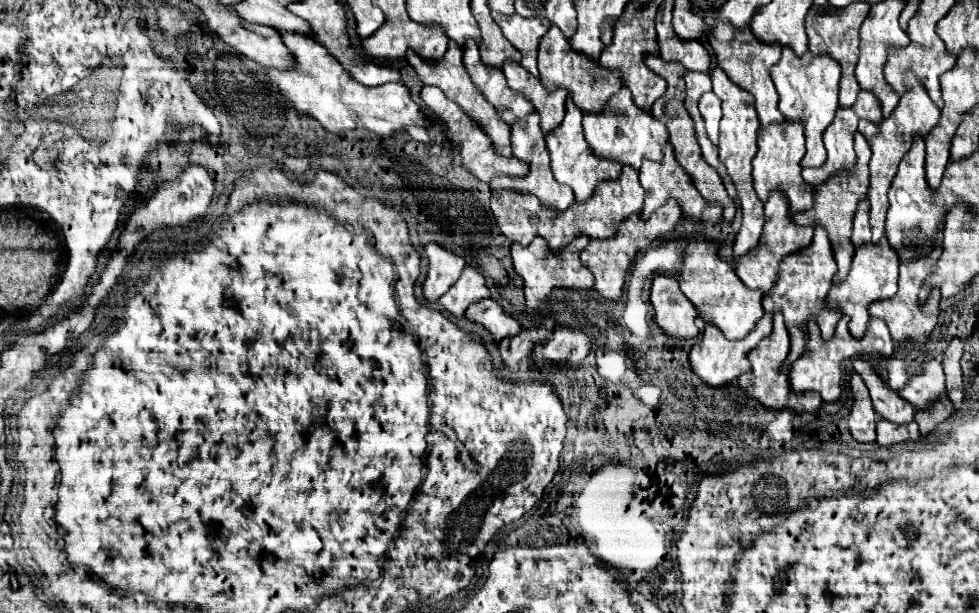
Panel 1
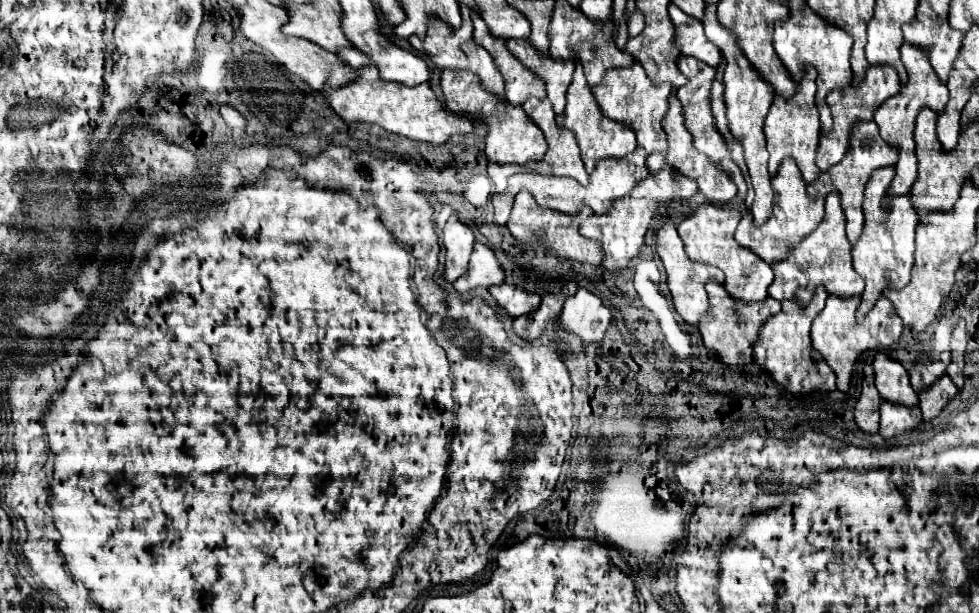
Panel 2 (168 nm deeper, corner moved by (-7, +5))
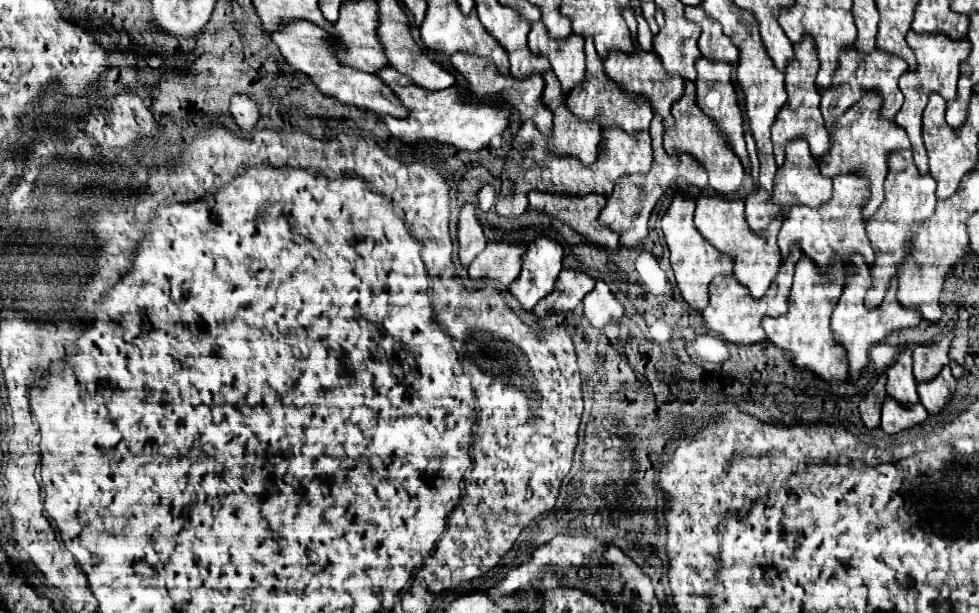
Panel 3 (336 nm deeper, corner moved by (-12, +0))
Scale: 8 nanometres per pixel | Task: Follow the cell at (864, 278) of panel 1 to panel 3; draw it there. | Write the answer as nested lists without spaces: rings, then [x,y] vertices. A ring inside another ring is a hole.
[[[896,151],[888,155],[888,177],[886,177],[886,197],[880,209],[874,213],[872,221],[868,221],[866,231],[872,243],[872,249],[876,253],[876,261],[870,269],[872,273],[872,285],[866,293],[866,307],[874,309],[882,303],[882,297],[890,285],[890,281],[898,275],[898,263],[906,257],[906,247],[910,245],[912,235],[922,225],[922,219],[932,217],[934,205],[936,205],[936,181],[932,181],[930,175],[920,175],[912,151]]]

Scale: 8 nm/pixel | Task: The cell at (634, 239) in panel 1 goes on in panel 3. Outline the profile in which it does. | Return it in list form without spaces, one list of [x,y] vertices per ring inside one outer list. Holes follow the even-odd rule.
[[[660,117],[652,119],[650,137],[652,137],[652,145],[654,145],[652,169],[648,173],[644,173],[644,175],[636,173],[636,175],[620,177],[620,181],[616,181],[616,189],[612,191],[612,197],[608,197],[608,203],[602,209],[602,213],[600,213],[600,221],[602,223],[608,223],[616,231],[620,231],[620,245],[624,245],[624,247],[636,247],[642,239],[648,237],[650,213],[652,213],[656,201],[668,189],[670,181],[676,181],[678,177],[682,177],[682,179],[688,179],[688,183],[696,185],[698,189],[706,189],[708,187],[708,173],[706,173],[706,169],[702,169],[702,165],[692,155],[680,153],[680,151],[676,151],[674,155],[668,155],[664,151],[664,147],[662,147],[662,123],[660,123]]]

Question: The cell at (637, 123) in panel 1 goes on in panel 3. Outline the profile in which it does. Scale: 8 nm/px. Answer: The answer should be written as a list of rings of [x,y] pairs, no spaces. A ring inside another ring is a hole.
[[[628,5],[628,9],[624,9],[624,19],[626,19],[626,25],[630,29],[630,35],[632,35],[632,41],[636,45],[636,49],[632,53],[620,53],[616,49],[612,49],[612,53],[604,59],[604,67],[606,67],[606,73],[612,81],[616,81],[622,89],[630,91],[630,93],[638,93],[642,97],[646,97],[652,105],[654,111],[658,111],[662,117],[664,117],[664,125],[672,125],[672,115],[670,115],[670,109],[672,109],[672,103],[678,101],[682,95],[684,95],[684,79],[678,75],[678,73],[668,73],[662,65],[660,65],[660,59],[656,57],[656,53],[652,51],[644,51],[638,47],[638,41],[636,41],[636,15],[634,15],[634,9]]]

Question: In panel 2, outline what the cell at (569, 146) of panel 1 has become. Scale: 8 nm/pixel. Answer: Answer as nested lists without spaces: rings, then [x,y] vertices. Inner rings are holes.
[[[579,66],[575,68],[571,88],[567,90],[567,106],[565,106],[565,112],[557,118],[557,126],[559,126],[559,130],[567,130],[575,136],[575,140],[583,152],[583,164],[585,164],[587,174],[591,174],[595,170],[595,164],[599,158],[609,158],[609,156],[623,158],[637,148],[635,134],[627,126],[623,126],[615,120],[609,120],[607,116],[601,114],[601,110],[591,94],[591,88],[587,86],[587,80],[583,76],[583,68],[579,68]]]

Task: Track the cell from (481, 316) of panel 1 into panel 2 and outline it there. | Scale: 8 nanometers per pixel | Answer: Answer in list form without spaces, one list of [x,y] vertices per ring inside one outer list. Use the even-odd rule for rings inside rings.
[[[499,284],[499,286],[491,286],[489,294],[495,298],[495,302],[507,310],[509,316],[517,318],[529,312],[535,312],[539,308],[541,298],[535,294],[527,294],[521,288],[515,288],[511,284]]]

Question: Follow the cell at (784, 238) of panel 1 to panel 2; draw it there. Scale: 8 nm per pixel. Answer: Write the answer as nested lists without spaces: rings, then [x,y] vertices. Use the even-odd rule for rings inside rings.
[[[783,160],[783,164],[779,166],[779,172],[777,176],[771,180],[771,186],[775,190],[775,200],[773,200],[773,216],[767,224],[755,228],[751,224],[751,214],[749,212],[743,212],[741,216],[741,222],[737,226],[737,232],[735,232],[735,240],[751,250],[753,254],[757,254],[761,260],[765,260],[767,264],[773,264],[773,262],[779,262],[783,260],[791,248],[795,244],[799,244],[805,236],[809,236],[817,226],[819,222],[823,222],[823,204],[825,200],[813,200],[805,194],[805,184],[803,184],[803,178],[801,178],[801,172],[795,164],[795,160]]]

